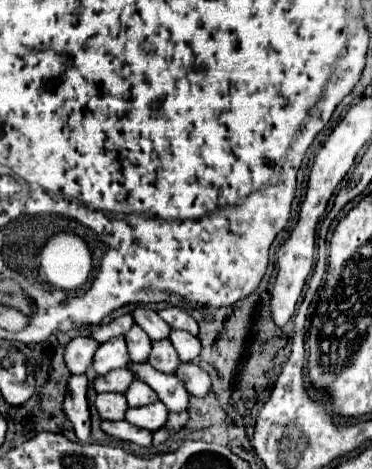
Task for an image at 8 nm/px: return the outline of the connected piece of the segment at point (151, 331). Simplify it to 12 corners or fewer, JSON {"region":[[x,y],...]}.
{"region":[[136,306],[132,318],[150,336],[164,340],[170,326],[150,308]]}

